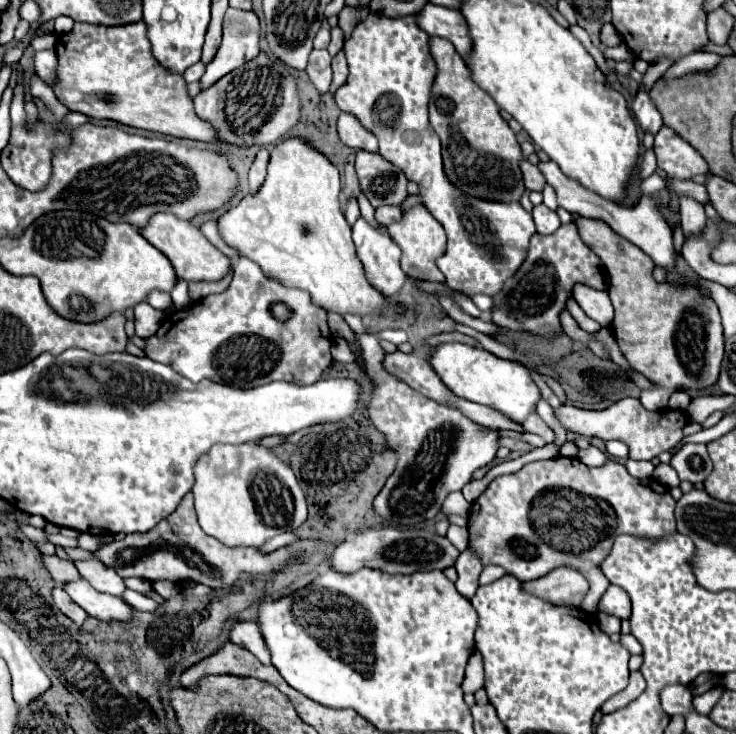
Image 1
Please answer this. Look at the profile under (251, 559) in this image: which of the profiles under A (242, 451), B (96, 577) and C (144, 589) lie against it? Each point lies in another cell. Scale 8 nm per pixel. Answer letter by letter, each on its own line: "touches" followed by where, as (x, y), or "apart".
A: touches (210, 534)
B: touches (103, 564)
C: touches (137, 577)

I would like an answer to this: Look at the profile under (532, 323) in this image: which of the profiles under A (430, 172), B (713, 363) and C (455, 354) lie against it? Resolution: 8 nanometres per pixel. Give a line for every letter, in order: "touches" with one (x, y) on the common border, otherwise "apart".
A: touches (517, 269)
B: touches (595, 254)
C: apart

